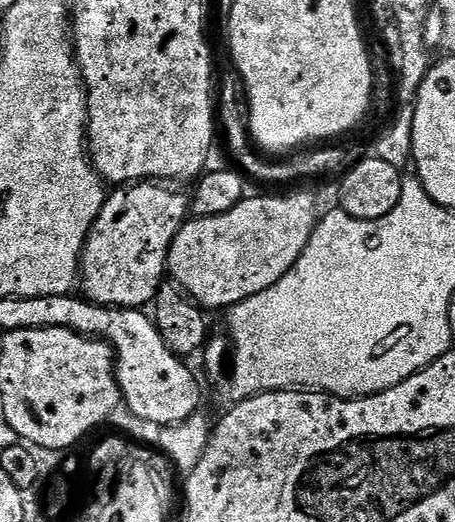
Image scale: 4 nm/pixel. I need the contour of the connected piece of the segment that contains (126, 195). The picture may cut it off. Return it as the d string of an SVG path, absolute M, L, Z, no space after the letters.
M135 182L129 186L115 187L107 195L82 251L80 292L85 299L109 308L145 309L153 305L160 286L168 276L166 263L172 242L186 223L192 208L187 193L185 196L184 193L173 192L170 188L173 187L163 186L158 182Z

